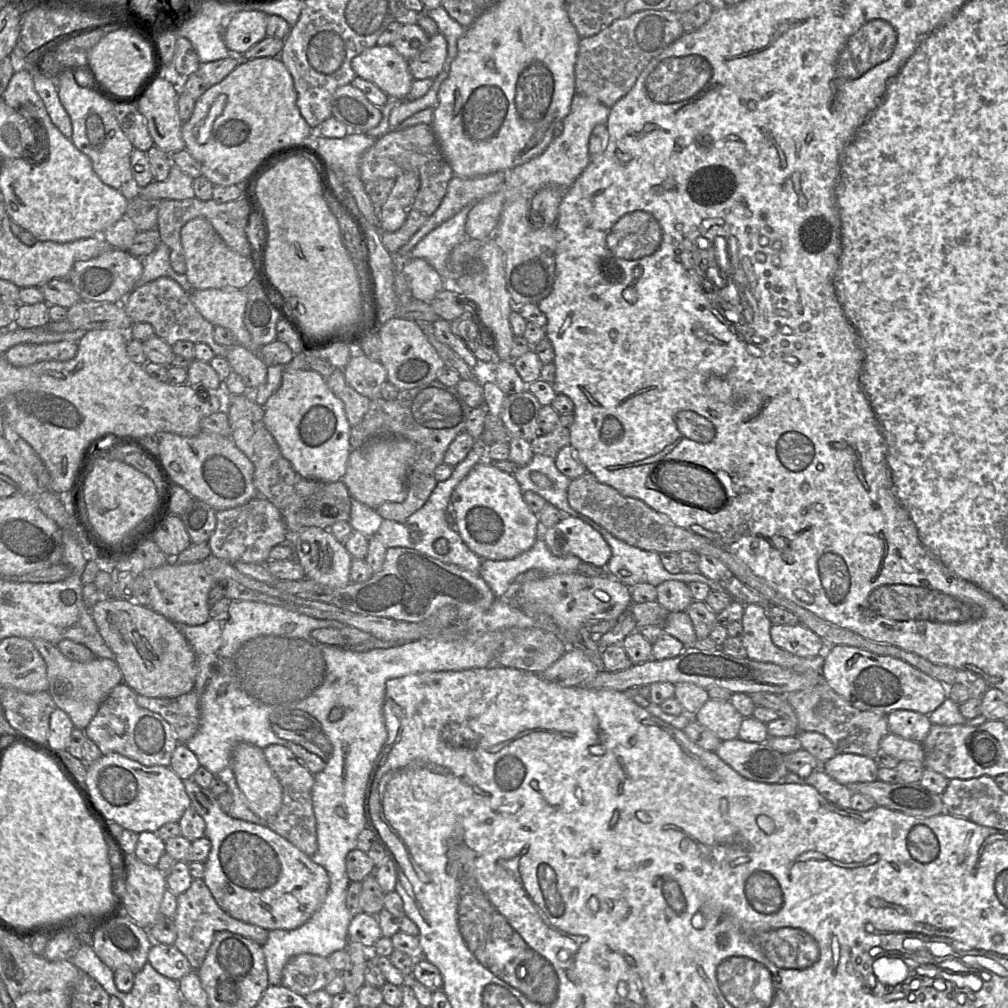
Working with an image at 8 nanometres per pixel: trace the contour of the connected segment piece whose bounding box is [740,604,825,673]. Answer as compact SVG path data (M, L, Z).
M747 604L740 621L743 625L742 643L747 657L760 662L774 663L797 672L821 673L825 655L799 657L777 647L770 635L772 626L764 604Z

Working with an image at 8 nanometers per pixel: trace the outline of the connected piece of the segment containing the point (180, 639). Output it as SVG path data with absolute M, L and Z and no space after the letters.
M108 599L91 609L106 645L113 651L123 682L150 698L176 698L193 690L198 673L196 655L176 625L150 607L133 601Z

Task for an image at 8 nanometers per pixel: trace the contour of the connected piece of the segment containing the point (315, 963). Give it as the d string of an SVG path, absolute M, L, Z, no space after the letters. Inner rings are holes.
M302 953L292 957L282 970L282 985L306 996L322 990L338 974L328 957Z

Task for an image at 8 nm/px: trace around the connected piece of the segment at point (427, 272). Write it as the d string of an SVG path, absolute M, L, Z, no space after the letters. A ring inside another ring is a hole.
M424 259L403 261L403 274L415 299L431 303L436 294L443 290L442 277Z

